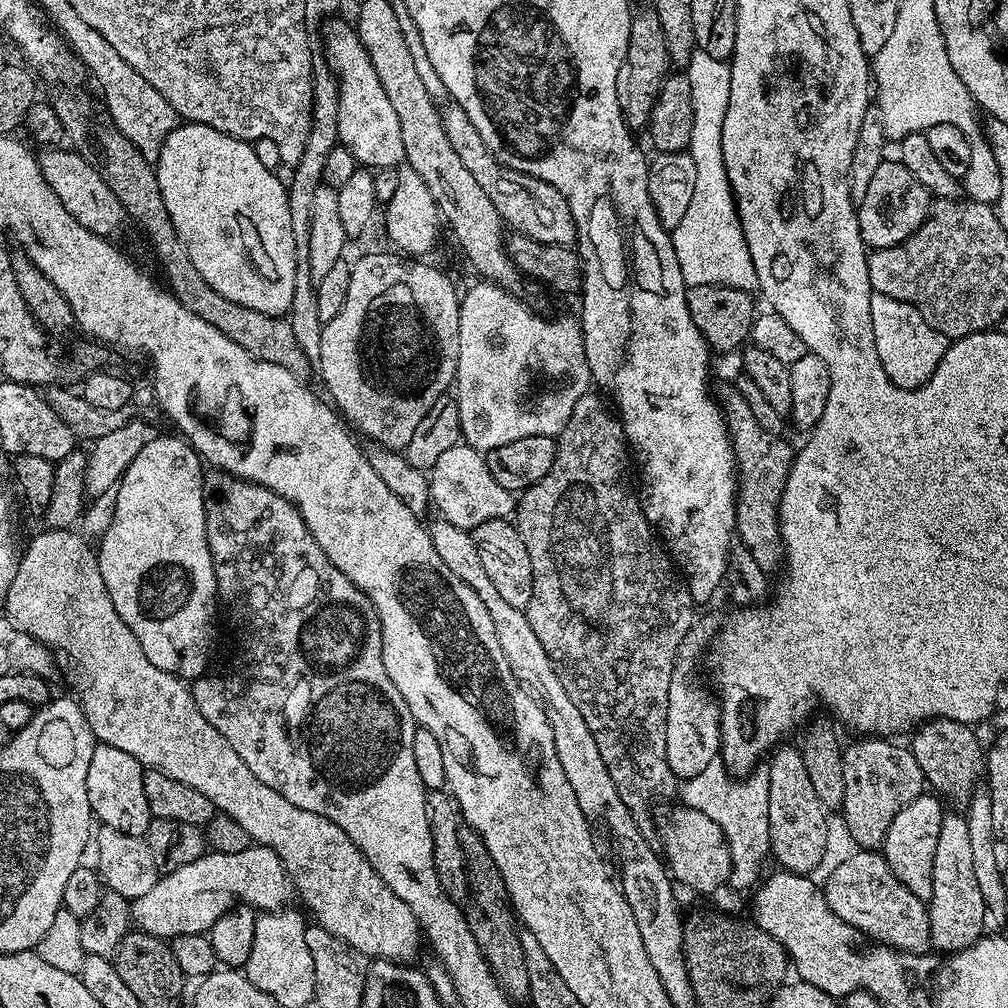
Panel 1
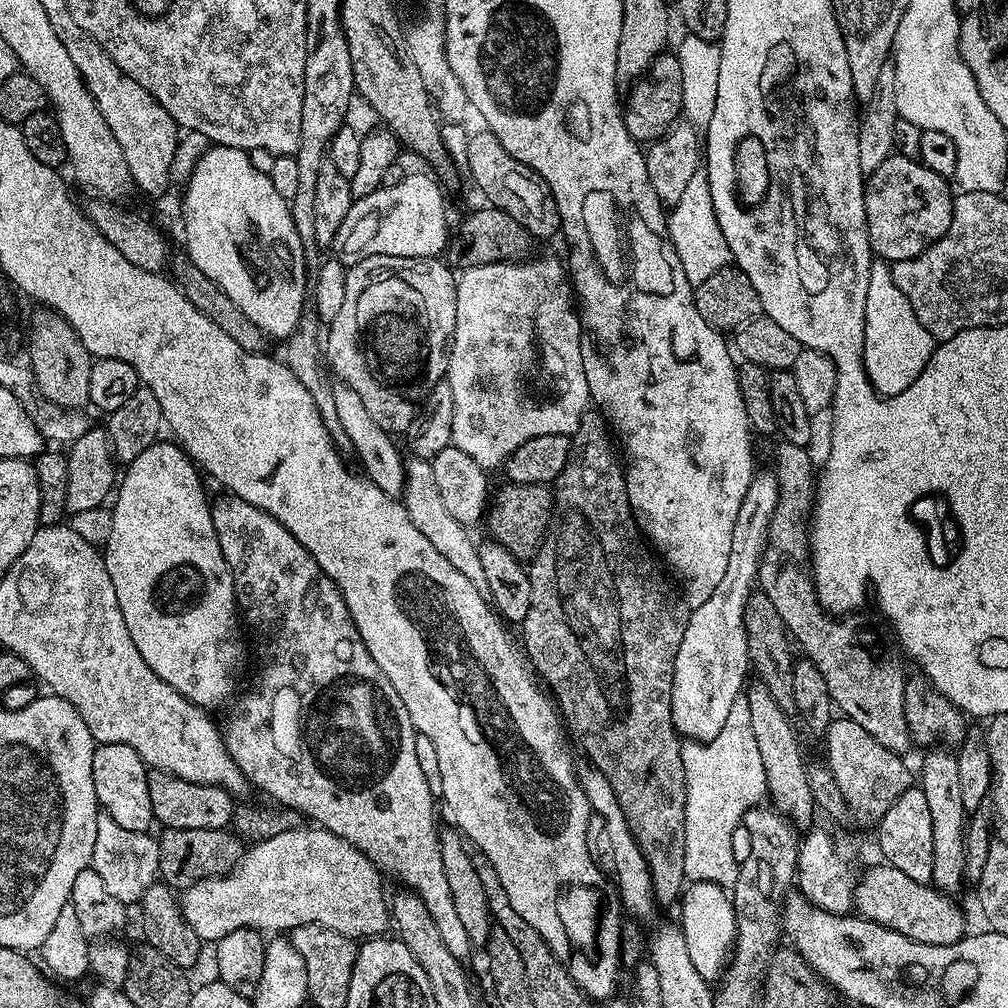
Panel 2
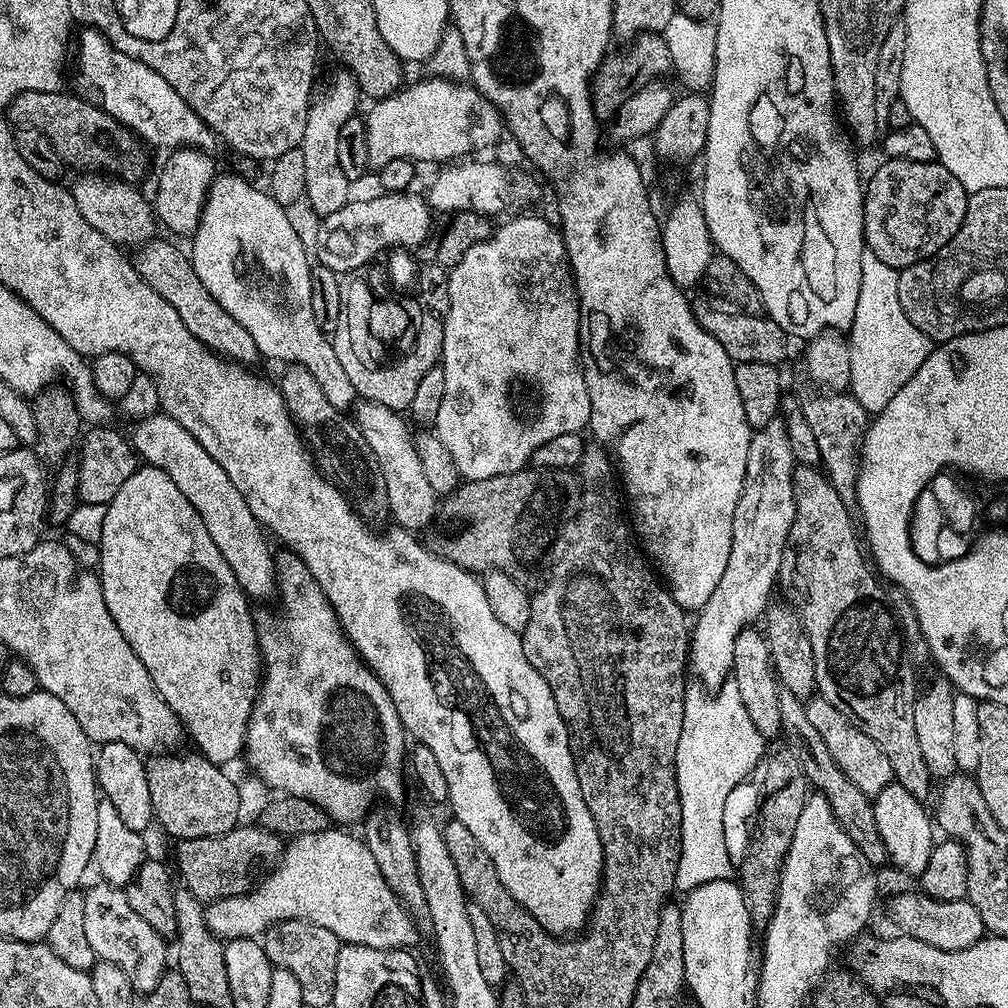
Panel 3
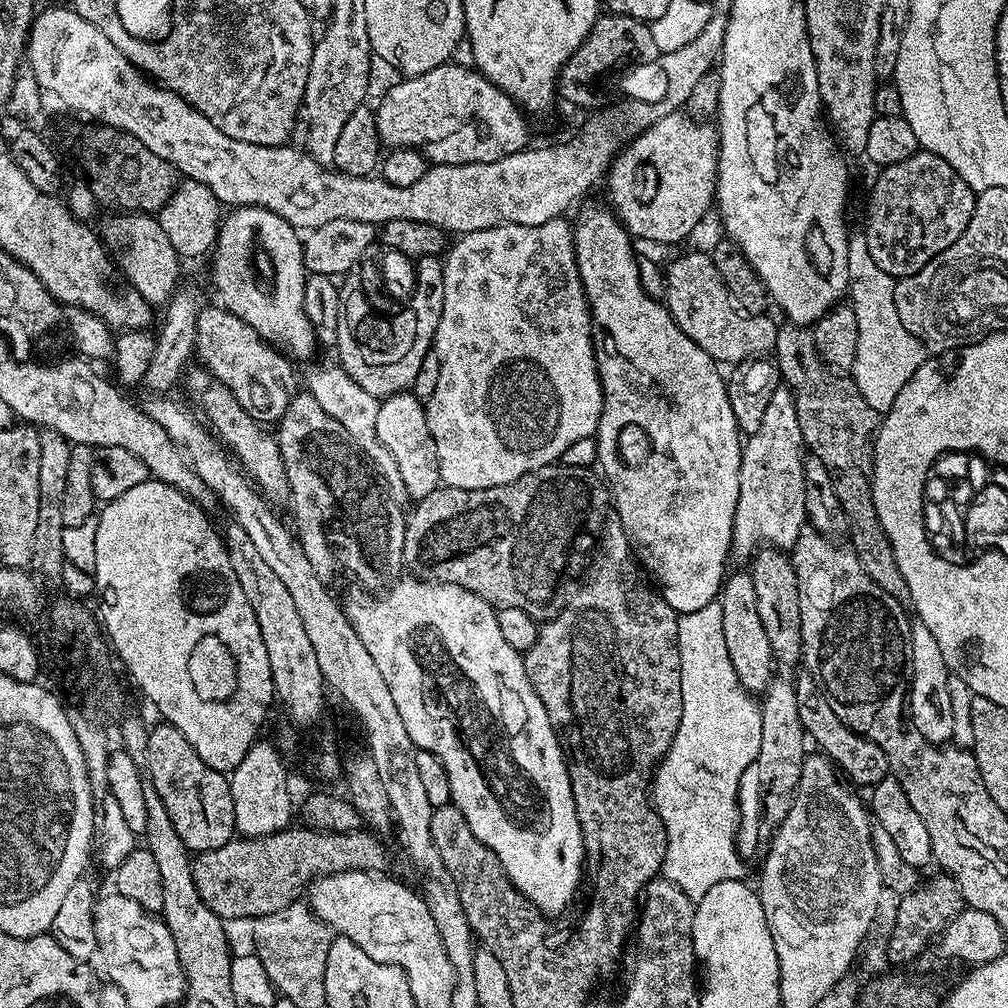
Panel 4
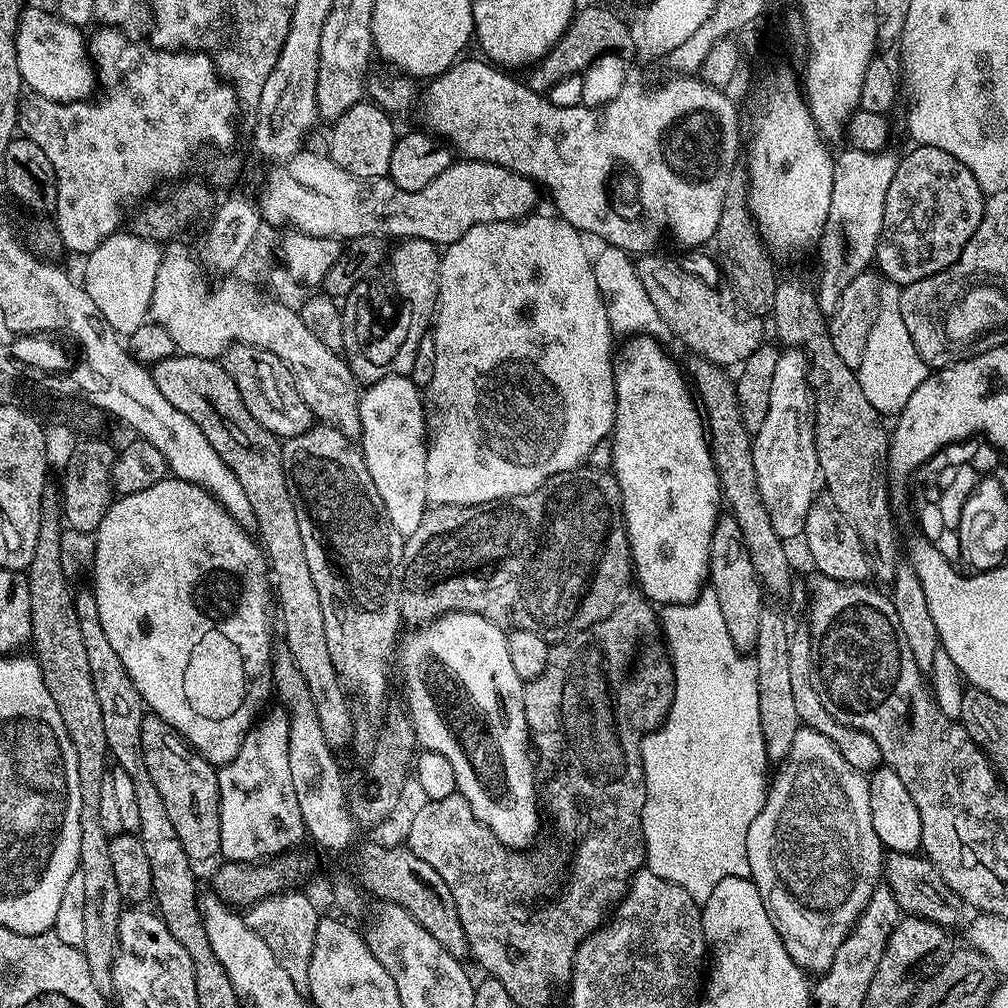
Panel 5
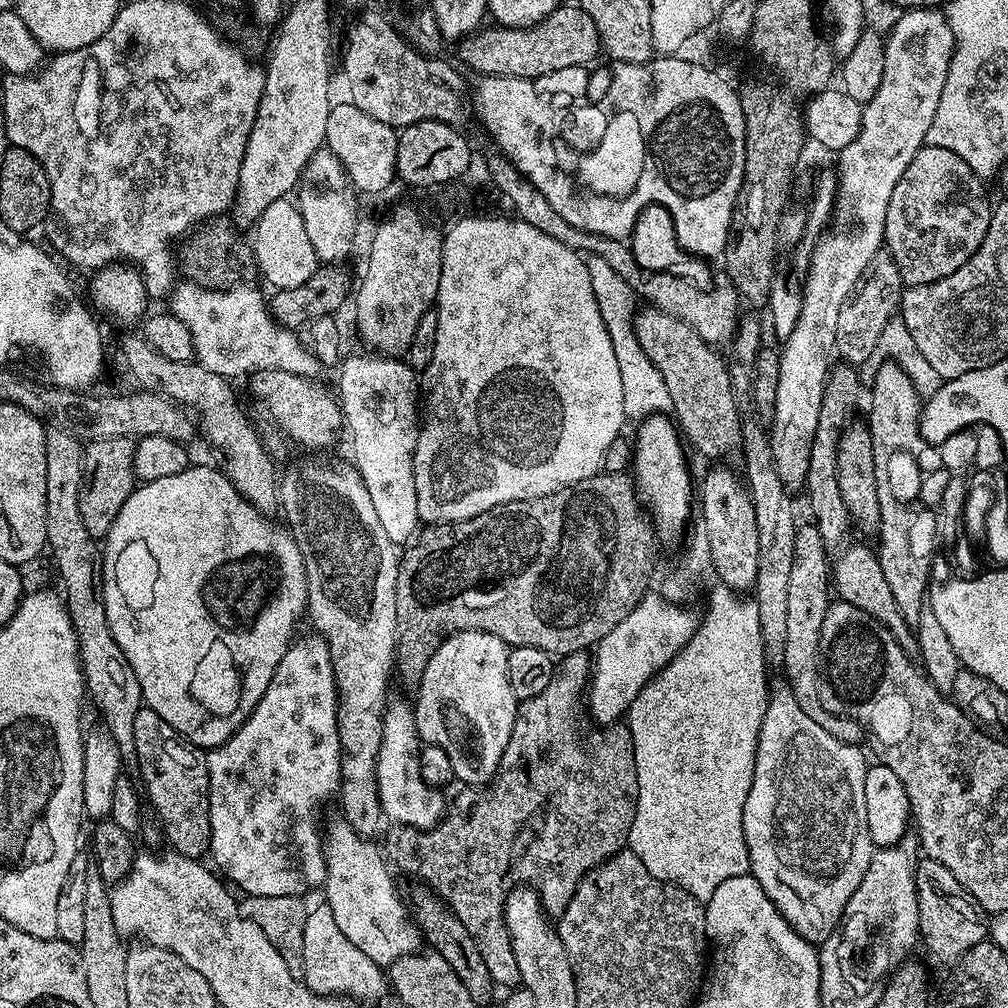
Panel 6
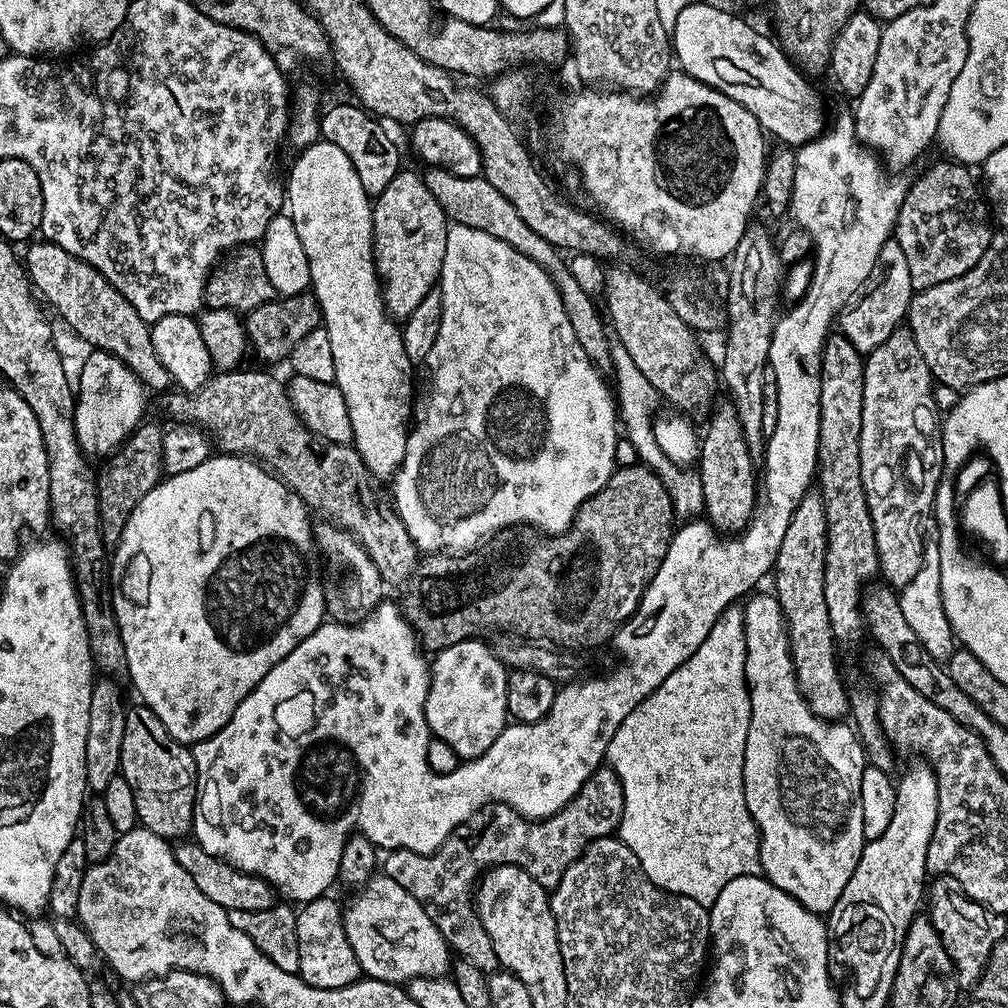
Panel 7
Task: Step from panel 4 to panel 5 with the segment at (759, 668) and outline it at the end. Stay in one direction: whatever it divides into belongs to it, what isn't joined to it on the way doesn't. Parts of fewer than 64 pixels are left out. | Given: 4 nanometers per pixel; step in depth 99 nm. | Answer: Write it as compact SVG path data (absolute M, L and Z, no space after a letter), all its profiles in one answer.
M731 514L721 515L714 526L714 538L710 540L710 558L708 559L708 579L710 591L718 598L718 607L722 610L722 618L726 621L726 630L730 630L730 638L734 638L734 646L741 650L752 650L758 638L758 617L766 606L766 593L760 583L754 562L750 560L750 550L746 548L744 535L738 522Z

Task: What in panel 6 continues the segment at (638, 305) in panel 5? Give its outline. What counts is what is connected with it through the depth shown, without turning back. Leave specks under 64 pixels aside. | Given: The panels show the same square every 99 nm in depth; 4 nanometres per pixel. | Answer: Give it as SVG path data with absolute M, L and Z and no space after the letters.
M589 255L585 264L590 275L590 284L594 289L595 301L598 302L599 313L610 334L614 358L617 359L618 370L621 371L623 410L627 419L641 420L648 415L666 414L672 409L666 382L662 381L662 374L646 357L638 342L635 331L635 313L638 306L637 297L631 286L622 280L606 263L606 260L596 255Z

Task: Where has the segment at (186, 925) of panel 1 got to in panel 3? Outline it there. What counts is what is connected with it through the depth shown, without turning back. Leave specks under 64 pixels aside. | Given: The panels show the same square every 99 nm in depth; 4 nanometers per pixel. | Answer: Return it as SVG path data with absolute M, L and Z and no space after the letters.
M329 826L326 830L318 830L318 834L291 837L283 845L280 859L271 871L249 892L211 901L205 907L206 926L210 926L221 942L227 942L240 936L259 937L280 920L309 920L314 922L314 926L326 926L330 934L346 944L402 949L412 946L408 944L416 940L416 921L405 910L394 890L386 886L386 878L382 878L382 870L378 870L378 862L374 862L374 854L370 854L363 839L359 835L351 836L348 832L351 831L340 826Z

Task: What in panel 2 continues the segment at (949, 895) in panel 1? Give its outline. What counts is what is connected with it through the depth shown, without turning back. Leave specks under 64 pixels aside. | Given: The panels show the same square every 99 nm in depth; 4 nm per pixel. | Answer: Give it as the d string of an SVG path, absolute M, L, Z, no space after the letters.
M944 746L929 747L923 754L924 765L918 768L918 784L929 803L930 820L933 826L933 857L931 870L933 885L949 894L966 880L965 870L965 831L968 813L962 803L962 789L959 782L956 752Z

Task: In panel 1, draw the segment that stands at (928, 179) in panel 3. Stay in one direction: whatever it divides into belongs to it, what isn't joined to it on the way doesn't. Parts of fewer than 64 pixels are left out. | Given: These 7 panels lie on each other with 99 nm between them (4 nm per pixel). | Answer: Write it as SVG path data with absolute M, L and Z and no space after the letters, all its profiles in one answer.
M886 158L879 166L870 186L866 189L866 198L857 207L856 217L860 233L869 249L898 246L906 238L913 236L928 220L932 212L934 197L932 193L906 170L899 159Z

